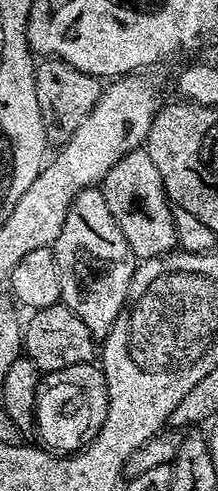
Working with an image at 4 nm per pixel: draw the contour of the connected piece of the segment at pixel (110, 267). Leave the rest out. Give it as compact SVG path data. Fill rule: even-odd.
M101 189L82 190L64 216L64 228L52 247L60 268L61 305L67 306L90 329L95 339L106 337L116 316L126 307L136 259L124 232L116 224Z

